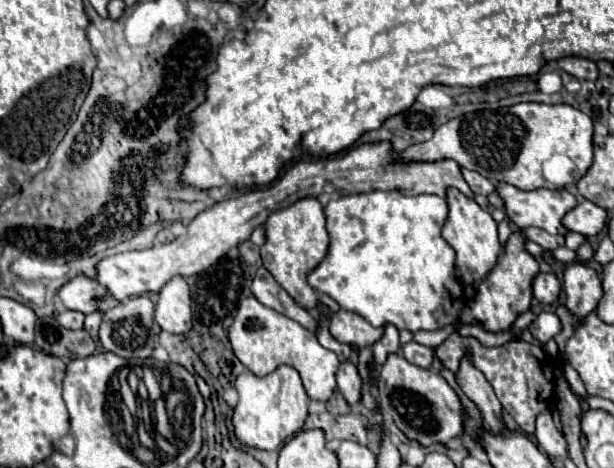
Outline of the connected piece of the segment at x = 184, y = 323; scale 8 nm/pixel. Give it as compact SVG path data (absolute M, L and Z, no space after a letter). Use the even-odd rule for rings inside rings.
M173 277L159 291L155 321L173 335L185 335L191 329L191 292L183 277Z

